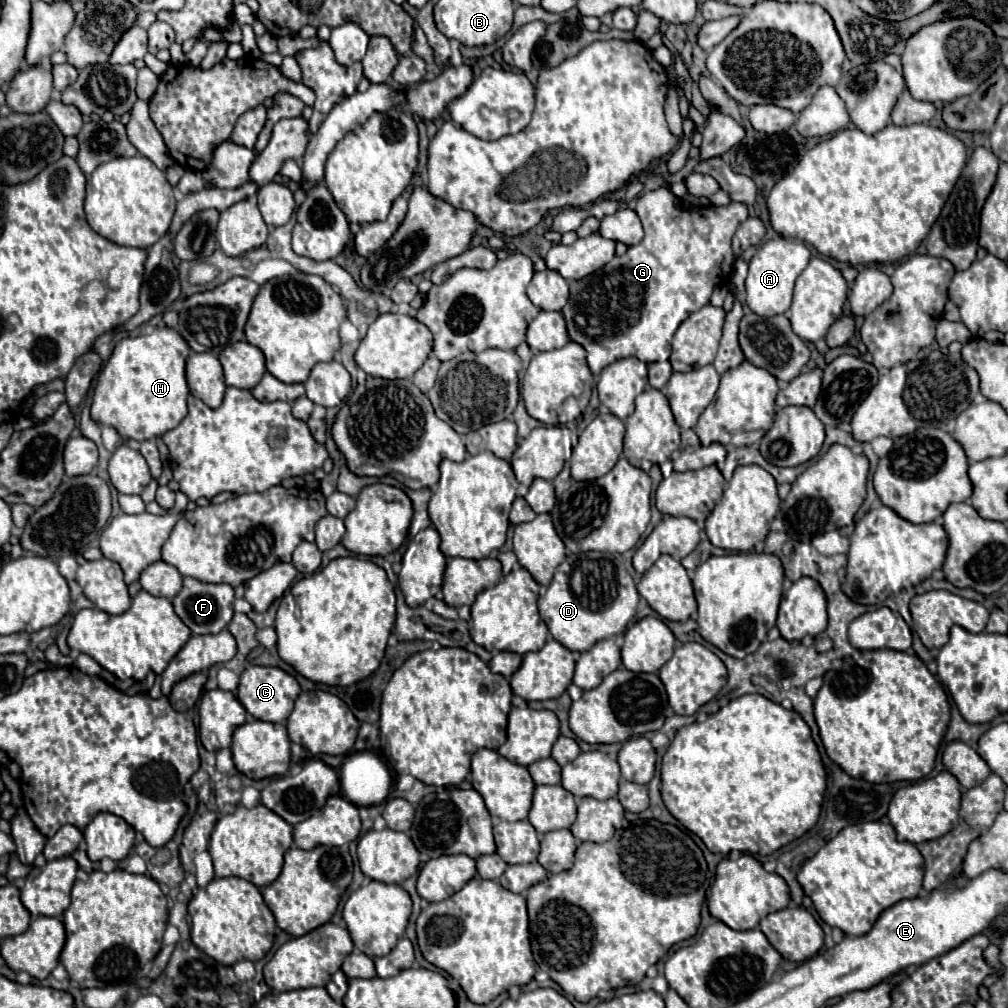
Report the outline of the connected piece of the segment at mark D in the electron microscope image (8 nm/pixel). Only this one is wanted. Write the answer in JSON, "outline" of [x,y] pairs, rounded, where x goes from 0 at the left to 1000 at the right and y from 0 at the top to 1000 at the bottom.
{"outline":[[[563,550],[552,563],[548,579],[534,593],[536,611],[546,629],[567,647],[581,647],[593,635],[617,629],[631,609],[633,585],[613,550]]]}

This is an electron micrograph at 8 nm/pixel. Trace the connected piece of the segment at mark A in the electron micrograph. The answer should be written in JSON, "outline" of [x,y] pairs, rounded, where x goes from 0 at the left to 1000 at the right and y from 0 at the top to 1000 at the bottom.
{"outline":[[[768,236],[758,240],[752,250],[742,260],[740,274],[740,304],[754,313],[770,313],[778,312],[786,302],[786,286],[792,272],[802,264],[806,250],[794,238]]]}

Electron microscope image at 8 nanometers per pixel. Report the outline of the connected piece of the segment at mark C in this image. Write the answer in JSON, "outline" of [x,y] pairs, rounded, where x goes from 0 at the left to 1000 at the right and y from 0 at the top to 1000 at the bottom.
{"outline":[[[246,661],[238,669],[238,681],[236,681],[236,694],[242,698],[244,706],[250,708],[256,714],[262,716],[282,716],[290,702],[292,694],[298,688],[298,679],[294,677],[292,671],[278,663],[268,663],[268,661]]]}

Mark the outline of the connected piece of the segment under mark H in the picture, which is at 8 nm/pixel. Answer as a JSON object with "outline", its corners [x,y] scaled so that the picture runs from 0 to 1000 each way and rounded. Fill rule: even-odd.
{"outline":[[[157,325],[151,331],[141,331],[135,335],[121,335],[113,349],[97,373],[97,381],[93,385],[91,397],[91,415],[101,423],[113,423],[119,433],[125,437],[149,437],[153,433],[161,433],[163,429],[175,425],[179,417],[185,413],[185,397],[187,397],[187,381],[185,381],[185,355],[188,351],[187,341],[173,325]]]}

